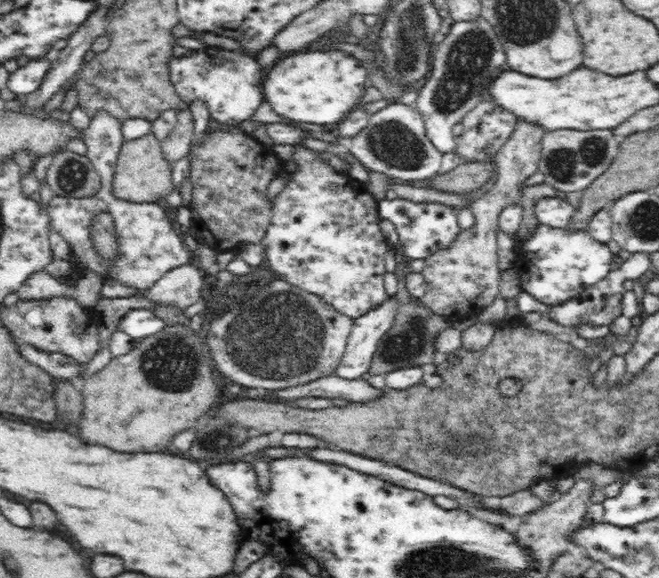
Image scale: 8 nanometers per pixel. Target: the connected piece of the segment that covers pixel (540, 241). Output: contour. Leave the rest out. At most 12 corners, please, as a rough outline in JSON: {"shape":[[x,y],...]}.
{"shape":[[538,226],[520,246],[522,291],[558,306],[616,260],[590,233]]}

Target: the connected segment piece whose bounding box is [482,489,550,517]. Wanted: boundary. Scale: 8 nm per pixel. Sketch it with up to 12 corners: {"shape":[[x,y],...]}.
{"shape":[[530,489],[505,497],[484,497],[490,509],[524,517],[550,502]]}

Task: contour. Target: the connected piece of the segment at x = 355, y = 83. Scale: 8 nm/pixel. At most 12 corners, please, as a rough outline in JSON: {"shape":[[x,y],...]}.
{"shape":[[341,50],[288,54],[263,98],[294,122],[340,122],[366,88]]}

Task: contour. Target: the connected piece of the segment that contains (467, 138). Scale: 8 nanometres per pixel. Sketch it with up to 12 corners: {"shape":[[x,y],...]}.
{"shape":[[493,100],[461,120],[458,156],[494,159],[517,118]]}

